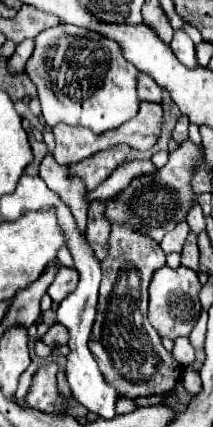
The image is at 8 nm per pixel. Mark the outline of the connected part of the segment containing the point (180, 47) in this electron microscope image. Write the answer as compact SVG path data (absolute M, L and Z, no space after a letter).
M174 31L174 39L170 43L174 55L178 57L180 63L184 63L186 67L196 67L196 51L194 51L194 43L192 39L184 33L184 31Z

